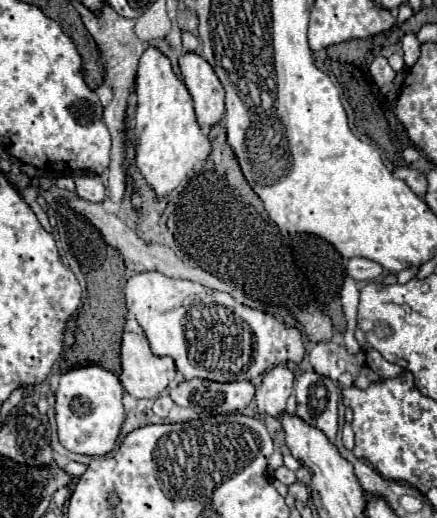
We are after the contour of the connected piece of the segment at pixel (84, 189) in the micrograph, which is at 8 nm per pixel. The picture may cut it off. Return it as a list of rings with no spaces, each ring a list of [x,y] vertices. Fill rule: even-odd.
[[[78,176],[76,180],[76,194],[88,202],[102,202],[106,196],[106,188],[100,176]]]

